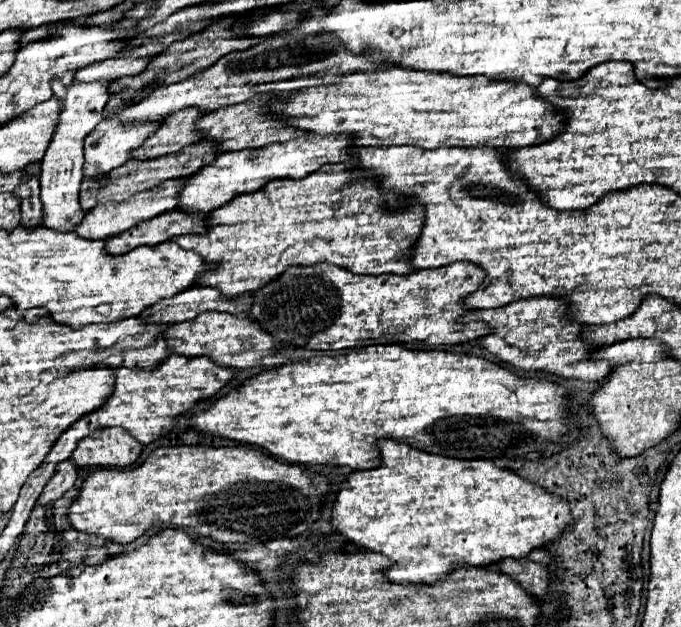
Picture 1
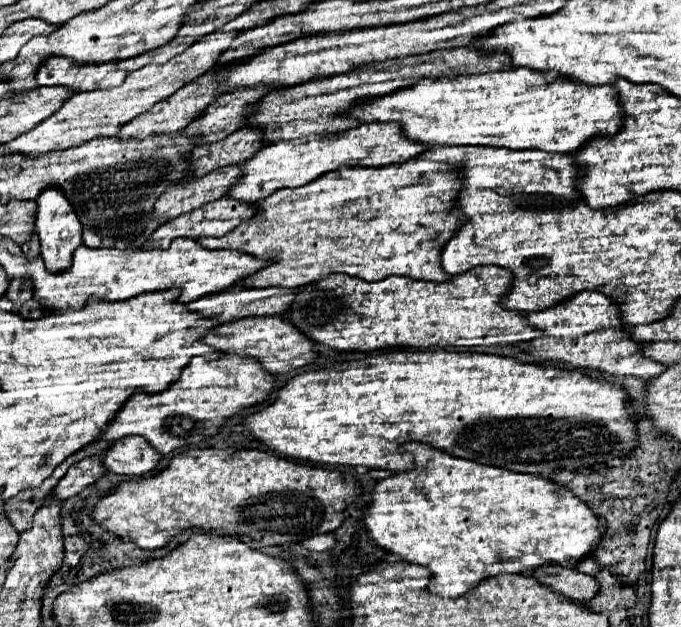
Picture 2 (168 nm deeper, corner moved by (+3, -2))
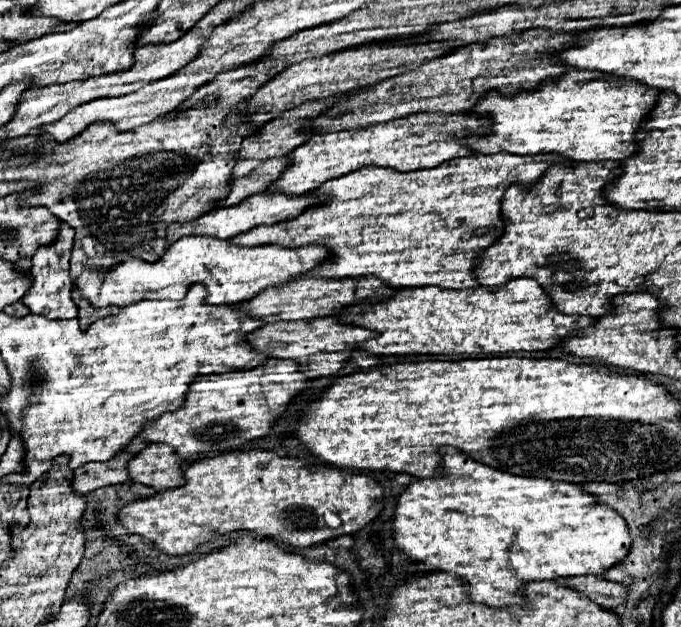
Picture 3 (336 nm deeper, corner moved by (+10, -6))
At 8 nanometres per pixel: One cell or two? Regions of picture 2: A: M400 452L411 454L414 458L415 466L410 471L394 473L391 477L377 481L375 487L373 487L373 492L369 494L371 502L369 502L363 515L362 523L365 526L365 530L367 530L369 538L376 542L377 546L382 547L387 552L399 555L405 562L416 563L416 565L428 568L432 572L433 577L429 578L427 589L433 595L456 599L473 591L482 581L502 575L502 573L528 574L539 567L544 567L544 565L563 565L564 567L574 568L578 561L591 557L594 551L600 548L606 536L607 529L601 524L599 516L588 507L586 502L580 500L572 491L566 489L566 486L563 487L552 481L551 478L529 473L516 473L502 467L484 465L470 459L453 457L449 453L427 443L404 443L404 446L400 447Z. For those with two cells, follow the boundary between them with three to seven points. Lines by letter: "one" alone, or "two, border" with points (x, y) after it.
A: one

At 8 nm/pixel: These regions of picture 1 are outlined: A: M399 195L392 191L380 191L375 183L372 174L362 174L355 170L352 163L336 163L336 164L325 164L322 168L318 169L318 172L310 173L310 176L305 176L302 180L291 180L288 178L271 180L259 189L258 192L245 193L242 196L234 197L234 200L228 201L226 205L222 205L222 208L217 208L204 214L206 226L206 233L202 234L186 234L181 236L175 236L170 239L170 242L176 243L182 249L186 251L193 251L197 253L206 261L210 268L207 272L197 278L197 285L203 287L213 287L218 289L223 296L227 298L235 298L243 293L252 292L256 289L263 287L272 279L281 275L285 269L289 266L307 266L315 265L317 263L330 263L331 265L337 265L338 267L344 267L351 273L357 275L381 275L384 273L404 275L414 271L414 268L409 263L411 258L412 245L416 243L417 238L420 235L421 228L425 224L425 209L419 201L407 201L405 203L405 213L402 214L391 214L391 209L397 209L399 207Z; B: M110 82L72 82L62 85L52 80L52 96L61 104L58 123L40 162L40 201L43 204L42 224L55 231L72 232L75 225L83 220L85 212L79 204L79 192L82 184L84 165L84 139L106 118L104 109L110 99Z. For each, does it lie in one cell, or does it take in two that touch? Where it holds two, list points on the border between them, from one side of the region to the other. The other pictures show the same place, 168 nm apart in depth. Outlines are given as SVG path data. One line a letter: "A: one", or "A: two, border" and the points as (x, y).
A: one
B: one

